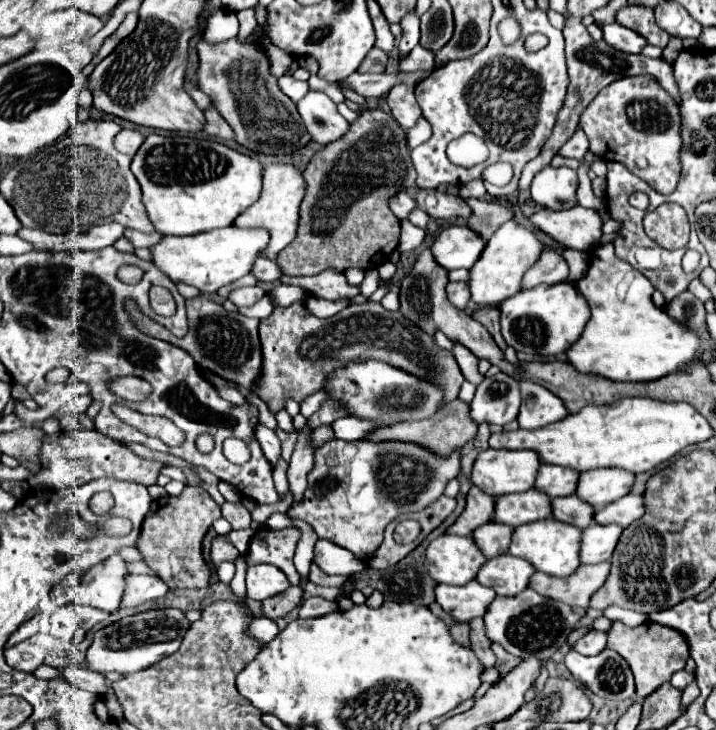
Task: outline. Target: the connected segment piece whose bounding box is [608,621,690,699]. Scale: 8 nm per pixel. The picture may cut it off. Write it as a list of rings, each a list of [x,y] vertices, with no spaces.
[[[646,621],[638,629],[626,629],[626,625],[614,623],[608,633],[608,649],[614,649],[628,661],[628,665],[634,673],[634,679],[636,679],[636,697],[638,699],[648,697],[662,683],[670,681],[670,677],[676,671],[684,669],[686,659],[690,657],[686,653],[686,639],[682,637],[682,633],[674,633],[674,629],[654,625],[652,621]]]

